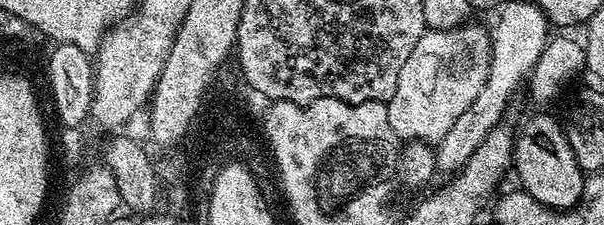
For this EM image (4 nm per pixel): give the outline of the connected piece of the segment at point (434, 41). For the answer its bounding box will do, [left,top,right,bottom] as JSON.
[387,25,493,142]

